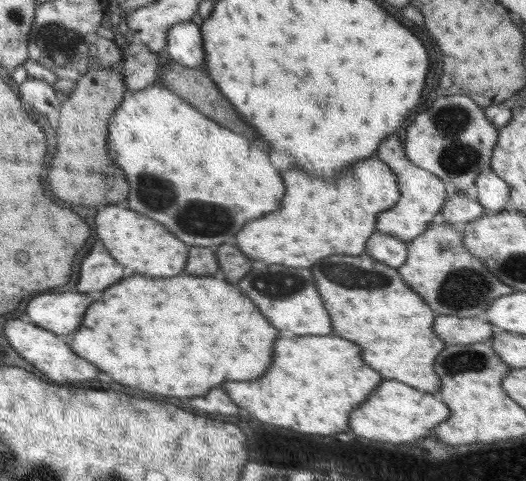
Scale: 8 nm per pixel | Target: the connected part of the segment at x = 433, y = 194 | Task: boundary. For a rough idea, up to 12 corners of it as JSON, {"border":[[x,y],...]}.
{"border":[[401,138],[375,152],[401,198],[375,230],[410,242],[441,212],[445,183],[411,163]]}

